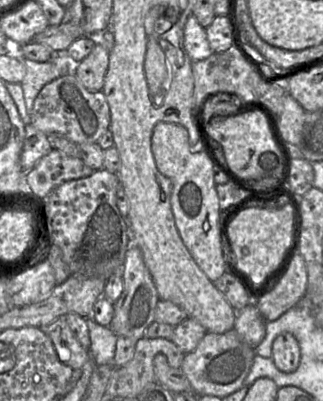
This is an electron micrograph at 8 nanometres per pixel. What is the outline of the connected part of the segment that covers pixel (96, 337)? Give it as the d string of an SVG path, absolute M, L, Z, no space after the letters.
M85 318L89 329L90 358L93 359L96 366L113 363L117 336L108 326L101 326L92 318Z

